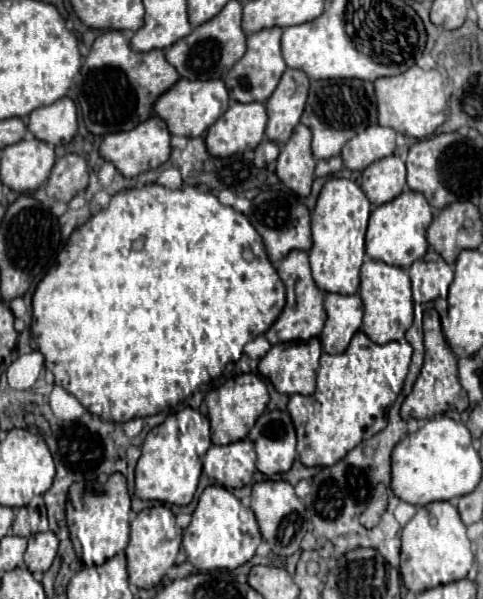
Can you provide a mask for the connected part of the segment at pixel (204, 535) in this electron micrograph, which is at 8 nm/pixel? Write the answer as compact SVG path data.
M210 485L204 489L198 499L198 507L192 513L190 527L182 537L188 561L198 571L236 569L254 557L260 541L262 535L252 509L244 507L228 489L220 485Z

